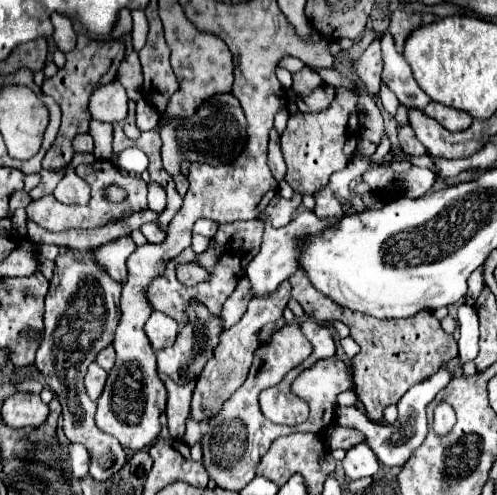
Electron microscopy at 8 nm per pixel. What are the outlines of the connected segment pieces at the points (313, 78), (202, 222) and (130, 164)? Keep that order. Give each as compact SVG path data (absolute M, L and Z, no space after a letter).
M310 67L294 73L292 79L294 79L294 85L292 85L292 87L296 89L298 95L308 95L312 89L316 89L316 87L320 87L320 85L324 83L324 81L320 79L320 75L318 75L316 71L312 71Z
M199 219L193 226L192 232L207 238L212 238L219 225L208 219Z
M127 148L122 153L112 153L110 161L130 175L138 175L138 173L146 171L146 167L148 167L146 155L137 148Z

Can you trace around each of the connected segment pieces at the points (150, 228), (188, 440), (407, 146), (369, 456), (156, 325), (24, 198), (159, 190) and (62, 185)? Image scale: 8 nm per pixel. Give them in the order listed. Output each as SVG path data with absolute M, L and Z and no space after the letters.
M152 221L152 223L144 223L144 225L140 227L140 231L144 233L144 237L146 237L150 243L160 243L160 241L164 239L164 231L158 227L156 221Z
M188 419L188 421L186 421L186 435L182 437L182 439L184 439L184 443L187 445L194 445L194 443L198 443L198 441L200 441L200 435L202 435L200 425L198 425L198 423L194 423L192 419Z
M410 125L398 127L398 141L400 141L402 151L408 155L424 155L426 153L426 147L422 147L422 143L418 143Z
M358 443L358 447L352 447L350 451L346 451L342 465L348 479L368 477L380 469L378 457L374 455L374 451L370 451L370 447L366 447L366 443Z
M152 311L144 329L154 351L174 345L174 339L178 335L178 323L160 311Z
M14 191L14 195L10 197L10 215L8 215L8 217L12 217L12 213L14 213L18 207L26 207L30 201L32 201L32 199L30 199L30 195L28 195L26 191Z
M148 183L148 207L156 213L162 213L162 209L166 207L166 191L160 183Z
M66 167L66 175L54 189L54 195L64 205L86 205L90 201L90 187L86 181L78 179L72 167Z

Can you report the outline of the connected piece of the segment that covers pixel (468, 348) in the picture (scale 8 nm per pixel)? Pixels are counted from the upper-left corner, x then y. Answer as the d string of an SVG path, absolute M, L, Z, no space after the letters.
M460 305L458 309L458 331L460 331L458 363L466 365L474 361L478 355L478 317L476 311L468 305Z

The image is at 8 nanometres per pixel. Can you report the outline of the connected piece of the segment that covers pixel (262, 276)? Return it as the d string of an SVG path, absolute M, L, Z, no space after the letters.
M300 211L286 227L280 227L280 229L274 229L268 223L264 229L260 251L256 253L256 257L246 267L246 273L250 279L250 299L260 299L260 297L272 295L280 287L280 283L288 281L288 277L298 269L298 263L296 263L298 239L304 235L320 233L322 229L326 229L330 225L336 225L336 221L320 221L312 211Z

